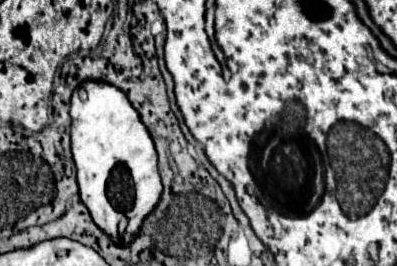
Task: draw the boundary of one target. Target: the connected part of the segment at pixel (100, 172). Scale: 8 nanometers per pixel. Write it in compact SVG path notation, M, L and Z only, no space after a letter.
M86 79L82 81L70 101L70 117L72 117L72 155L78 169L78 185L80 197L88 207L94 223L112 237L114 243L130 243L142 221L152 213L156 203L160 201L162 183L158 175L158 157L154 149L154 141L146 131L138 111L128 101L126 93L106 81Z

